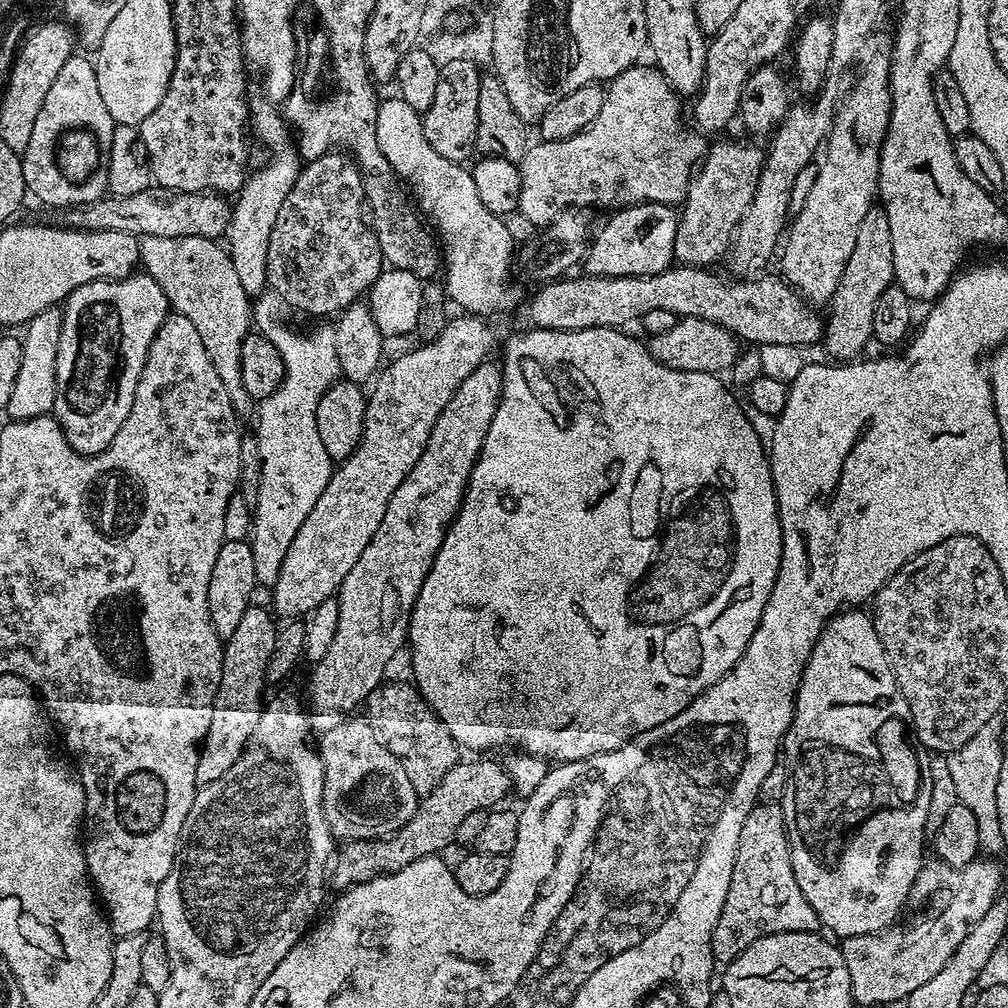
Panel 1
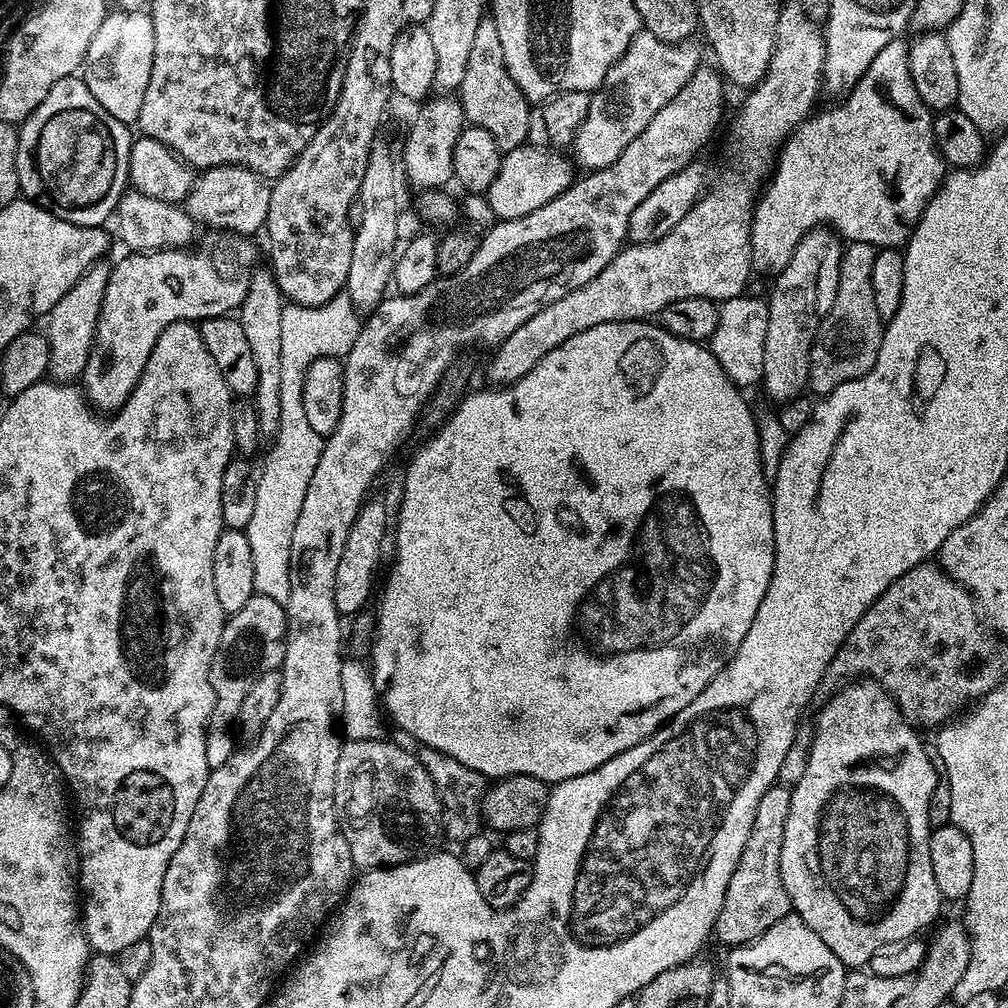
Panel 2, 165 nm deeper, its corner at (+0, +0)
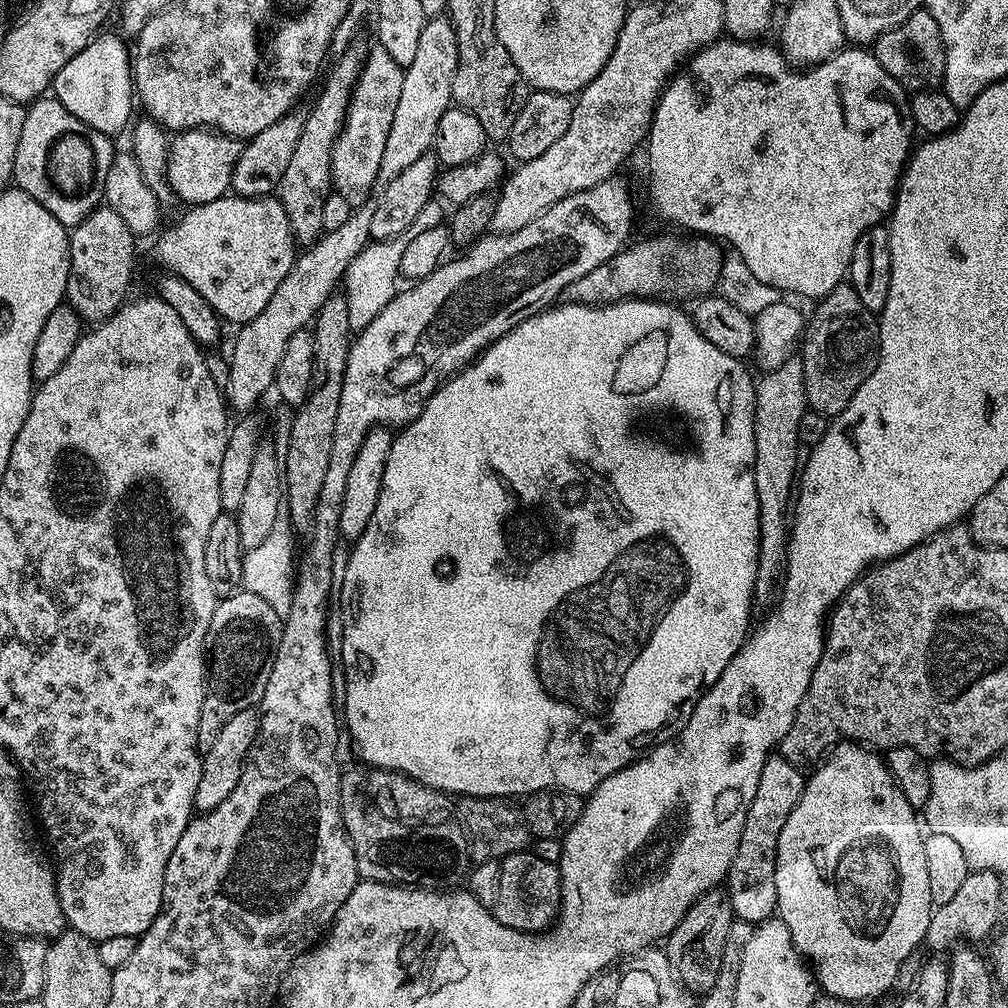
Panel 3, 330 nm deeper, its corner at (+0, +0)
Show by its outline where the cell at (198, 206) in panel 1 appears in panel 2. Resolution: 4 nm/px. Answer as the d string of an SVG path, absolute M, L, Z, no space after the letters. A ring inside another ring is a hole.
M227 164L203 169L192 183L190 194L182 201L182 207L197 225L204 227L205 224L205 229L251 237L252 232L259 228L261 231L268 223L271 193L272 189L265 177L249 168Z

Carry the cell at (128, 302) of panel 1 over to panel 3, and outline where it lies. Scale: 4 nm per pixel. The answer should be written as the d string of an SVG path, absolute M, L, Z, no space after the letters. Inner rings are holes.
M229 194L214 202L191 205L187 211L177 224L155 237L157 262L164 267L165 273L181 276L190 282L190 286L194 286L194 290L198 290L198 294L210 302L221 321L228 323L229 320L233 326L250 323L265 309L298 255L298 241L290 230L286 210L280 205L279 199L272 196L257 198Z

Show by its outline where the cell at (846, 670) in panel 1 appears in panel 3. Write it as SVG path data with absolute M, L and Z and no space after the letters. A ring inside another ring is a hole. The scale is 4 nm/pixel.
M841 742L832 749L830 755L809 775L804 782L804 789L798 798L798 802L794 806L794 810L790 810L790 818L786 818L786 826L782 826L782 834L778 834L778 850L776 851L776 865L774 866L774 886L778 890L778 898L776 899L775 915L786 926L786 930L790 930L790 938L794 942L794 946L800 951L800 955L804 957L805 961L810 965L816 983L827 995L838 998L839 1000L854 1000L863 1002L863 1000L876 1000L883 992L888 992L900 979L900 972L904 968L904 964L913 959L917 955L916 947L919 944L925 943L924 935L930 926L930 918L934 911L934 905L930 898L930 877L926 871L926 850L924 849L924 837L926 835L925 829L922 827L921 817L918 815L917 809L910 806L910 802L906 802L906 794L902 794L902 790L894 782L894 778L890 774L887 763L883 759L880 760L875 751L869 750L865 745L859 742Z

